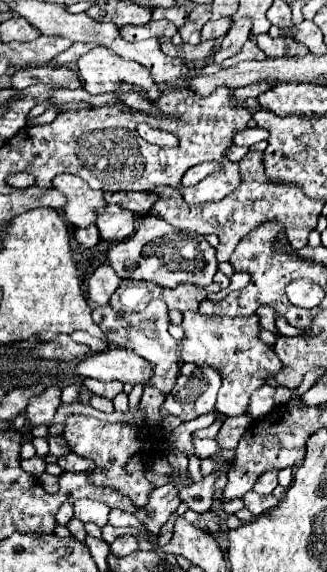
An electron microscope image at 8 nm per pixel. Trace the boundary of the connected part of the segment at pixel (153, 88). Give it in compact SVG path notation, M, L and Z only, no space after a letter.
M91 49L77 61L77 69L83 79L83 89L91 95L117 93L121 91L121 83L129 83L133 89L143 91L151 99L159 97L159 87L151 79L147 67L121 59L111 49Z

